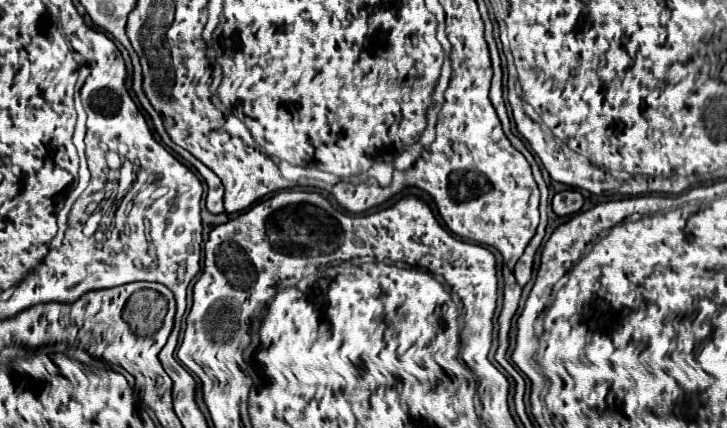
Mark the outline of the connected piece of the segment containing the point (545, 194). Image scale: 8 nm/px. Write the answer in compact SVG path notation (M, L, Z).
M541 180L537 182L540 191L540 221L536 229L535 236L533 237L533 242L525 248L523 256L519 258L519 262L515 264L515 278L521 286L525 286L529 280L531 280L531 272L533 272L533 260L535 260L535 252L540 248L543 238L546 233L546 227L548 224L547 209L549 207L549 189L546 181Z

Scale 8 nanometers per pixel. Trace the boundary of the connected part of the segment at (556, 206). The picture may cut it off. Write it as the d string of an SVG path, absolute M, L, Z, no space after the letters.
M563 190L563 192L553 196L551 206L553 206L553 212L557 216L571 216L571 214L577 214L581 210L583 196L577 190Z

